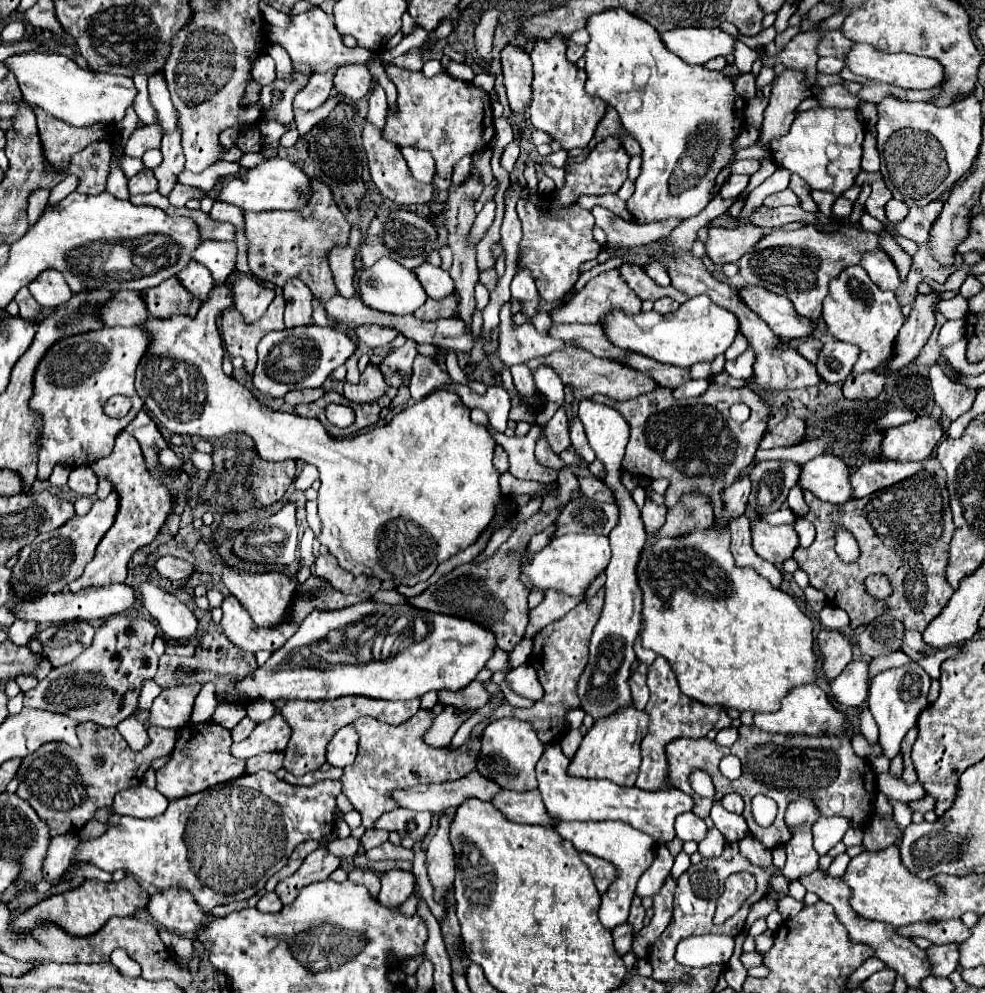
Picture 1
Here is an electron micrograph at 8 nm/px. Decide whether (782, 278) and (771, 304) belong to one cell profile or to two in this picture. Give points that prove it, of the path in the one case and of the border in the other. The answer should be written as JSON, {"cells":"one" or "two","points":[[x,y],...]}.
{"cells":"two","points":[[748,286],[764,287],[767,291],[771,291],[772,294],[782,295],[791,301],[796,314],[815,323]]}

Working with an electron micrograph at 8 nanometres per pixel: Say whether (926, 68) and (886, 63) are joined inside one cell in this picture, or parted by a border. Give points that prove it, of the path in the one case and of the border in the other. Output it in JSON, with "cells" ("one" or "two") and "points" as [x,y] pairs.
{"cells":"one","points":[[906,65]]}

